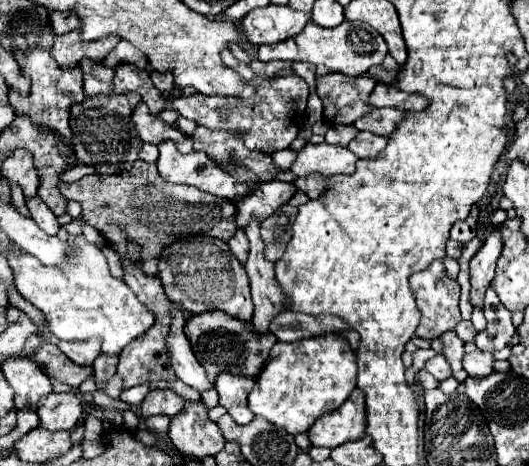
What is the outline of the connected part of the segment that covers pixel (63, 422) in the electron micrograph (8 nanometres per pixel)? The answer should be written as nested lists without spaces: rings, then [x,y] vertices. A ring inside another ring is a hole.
[[[51,393],[37,409],[39,421],[47,431],[73,431],[83,419],[83,403],[75,393]]]

